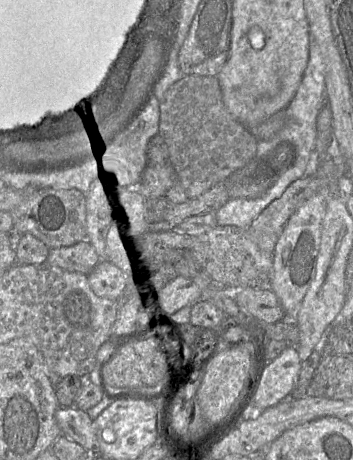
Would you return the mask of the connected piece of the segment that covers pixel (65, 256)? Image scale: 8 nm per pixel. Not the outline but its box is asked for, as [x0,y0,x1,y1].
[47,241,100,274]

